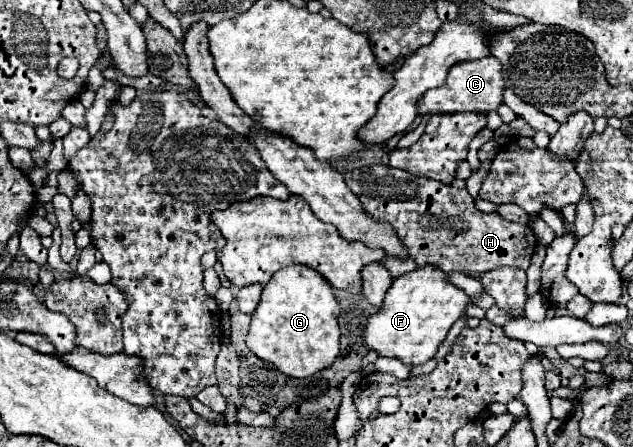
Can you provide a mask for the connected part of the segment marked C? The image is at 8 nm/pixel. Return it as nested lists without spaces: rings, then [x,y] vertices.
[[[482,57],[478,61],[466,61],[462,65],[454,65],[450,69],[446,85],[438,89],[430,89],[426,97],[422,97],[418,111],[420,113],[458,113],[458,111],[478,111],[486,113],[496,109],[502,103],[506,91],[506,81],[502,77],[502,65],[496,57]]]

